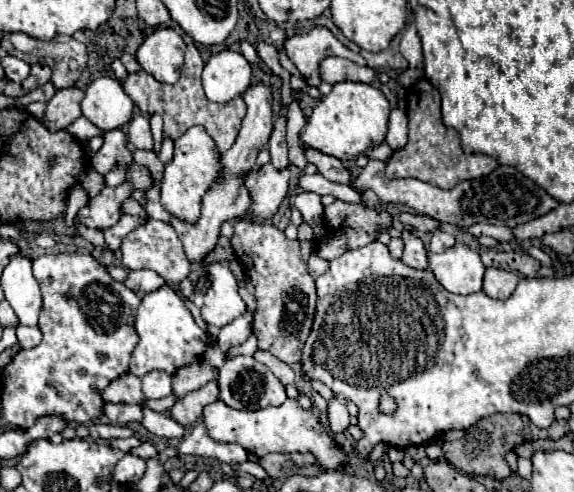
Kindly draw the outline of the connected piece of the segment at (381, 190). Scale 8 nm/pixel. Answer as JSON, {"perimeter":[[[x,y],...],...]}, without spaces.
{"perimeter":[[[368,160],[366,168],[362,168],[362,172],[352,180],[352,188],[358,192],[374,190],[378,194],[378,198],[388,202],[388,204],[406,206],[408,210],[414,210],[418,214],[428,214],[440,222],[448,222],[448,224],[454,224],[460,228],[468,228],[468,226],[478,224],[478,222],[514,228],[518,224],[526,224],[534,218],[548,214],[558,204],[548,192],[538,188],[532,180],[522,176],[512,166],[498,166],[488,176],[460,182],[458,186],[454,186],[450,190],[436,188],[436,186],[426,184],[426,182],[416,180],[416,178],[390,180],[384,176],[384,166],[386,164],[380,160]]]}

